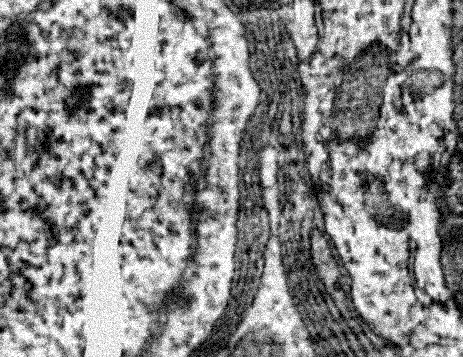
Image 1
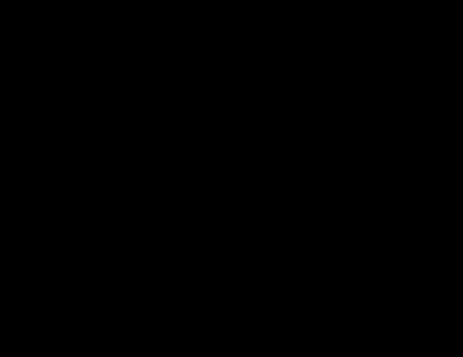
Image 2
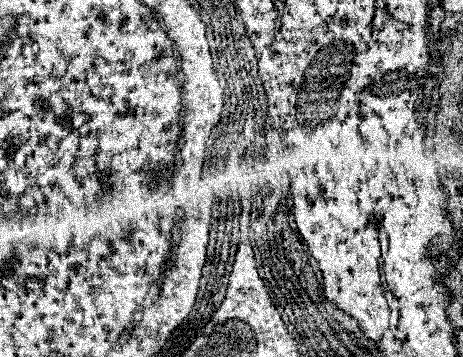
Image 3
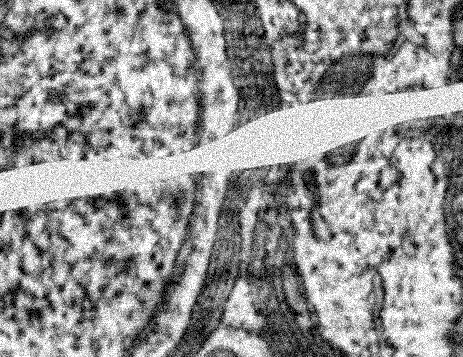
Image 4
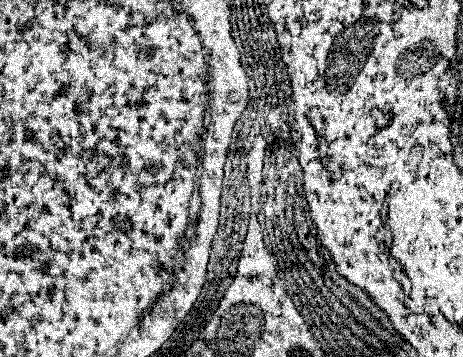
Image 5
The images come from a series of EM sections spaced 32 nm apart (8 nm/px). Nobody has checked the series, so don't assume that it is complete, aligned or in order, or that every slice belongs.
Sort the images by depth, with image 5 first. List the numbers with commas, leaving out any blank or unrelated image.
5, 4, 3, 1

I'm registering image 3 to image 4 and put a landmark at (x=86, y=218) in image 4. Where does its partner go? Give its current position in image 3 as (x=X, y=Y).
(x=69, y=193)

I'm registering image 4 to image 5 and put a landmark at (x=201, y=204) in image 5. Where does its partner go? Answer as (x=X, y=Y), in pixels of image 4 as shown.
(x=195, y=253)

